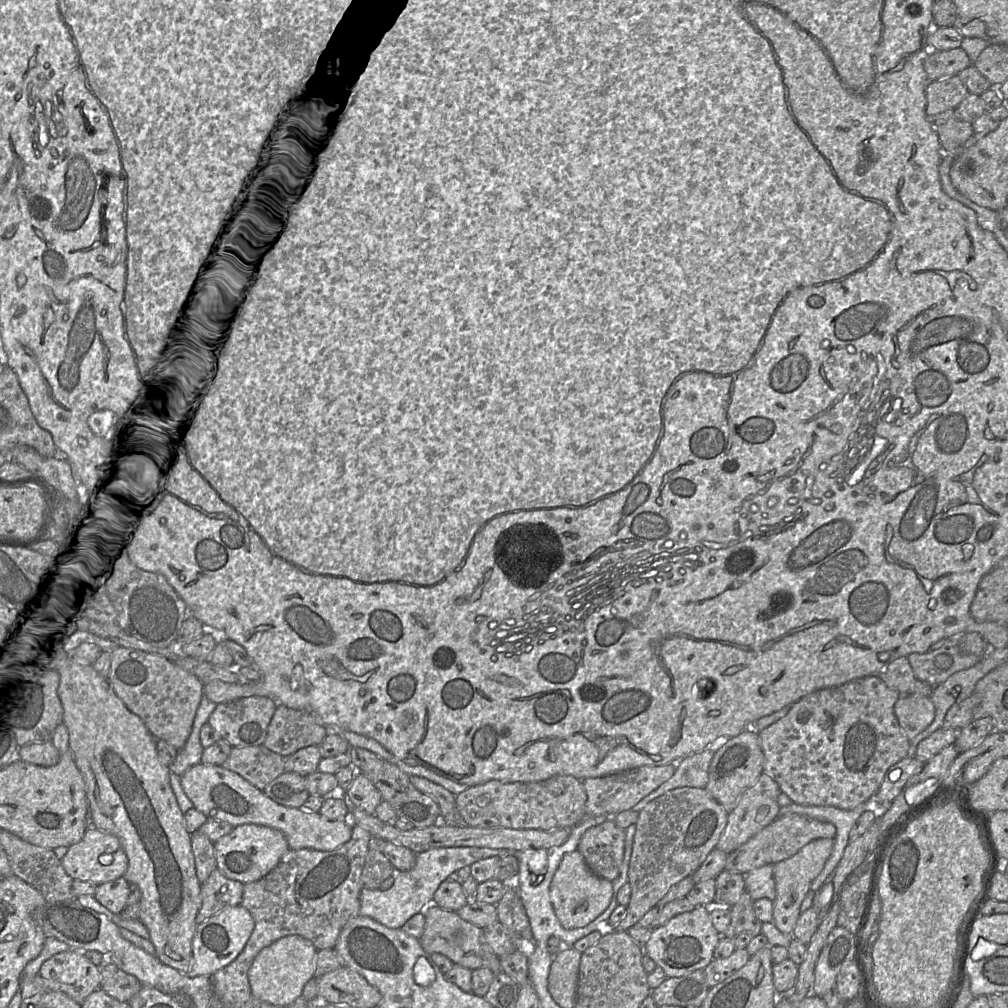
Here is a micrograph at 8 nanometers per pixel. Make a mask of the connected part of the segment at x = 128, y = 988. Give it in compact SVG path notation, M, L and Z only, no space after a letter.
M105 962L100 967L100 988L120 1002L129 1002L139 992L142 984L115 964Z

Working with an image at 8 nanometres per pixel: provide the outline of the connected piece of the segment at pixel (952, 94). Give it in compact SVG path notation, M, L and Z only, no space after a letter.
M957 75L929 81L925 88L926 114L932 119L945 111L954 110L968 93Z

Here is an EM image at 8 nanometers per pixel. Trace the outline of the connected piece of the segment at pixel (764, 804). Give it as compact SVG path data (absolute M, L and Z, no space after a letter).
M762 773L757 783L742 794L736 807L728 813L726 827L719 838L716 848L730 854L772 823L778 817L781 809L778 802L780 794L779 785L770 776Z

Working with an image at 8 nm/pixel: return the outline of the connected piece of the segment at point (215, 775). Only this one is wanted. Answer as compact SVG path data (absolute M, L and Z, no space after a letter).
M201 762L187 769L180 777L181 786L192 801L193 807L208 819L225 821L233 827L241 824L259 824L276 829L285 836L290 850L331 851L351 838L349 821L333 821L321 816L318 812L282 806L268 798L262 790L239 774L221 765L207 765Z

